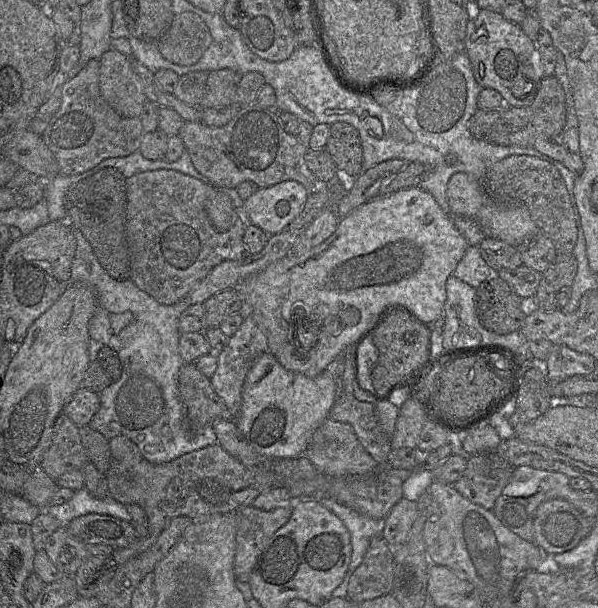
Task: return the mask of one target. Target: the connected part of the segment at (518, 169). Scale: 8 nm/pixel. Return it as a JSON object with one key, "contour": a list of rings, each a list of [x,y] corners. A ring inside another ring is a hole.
{"contour":[[[512,155],[494,163],[479,181],[493,204],[527,207],[541,233],[554,242],[557,253],[573,253],[578,227],[565,181],[552,163],[534,156]]]}

